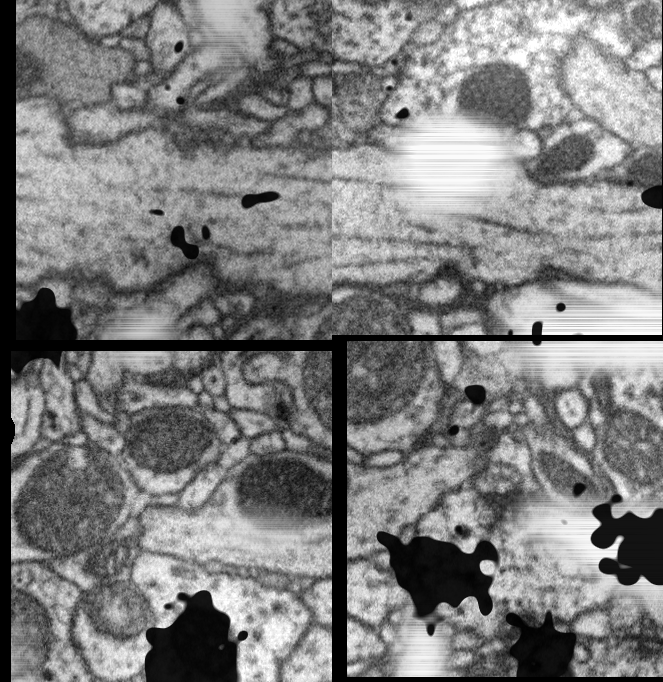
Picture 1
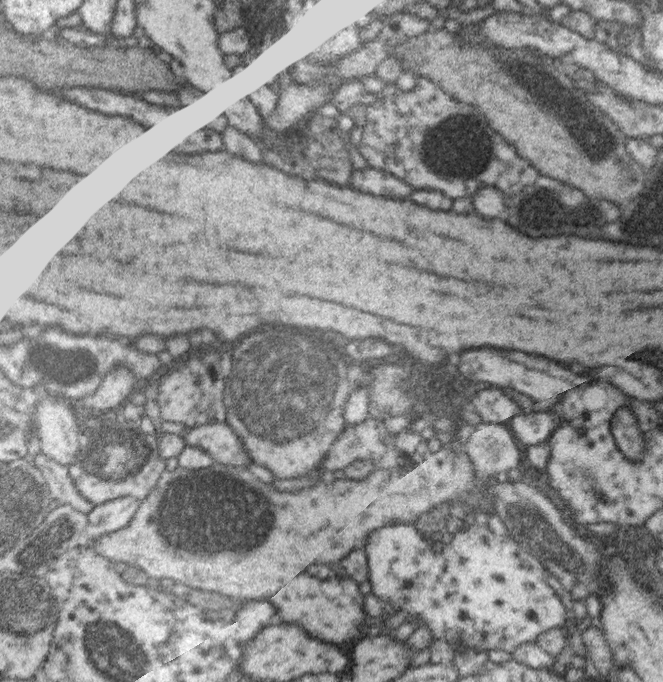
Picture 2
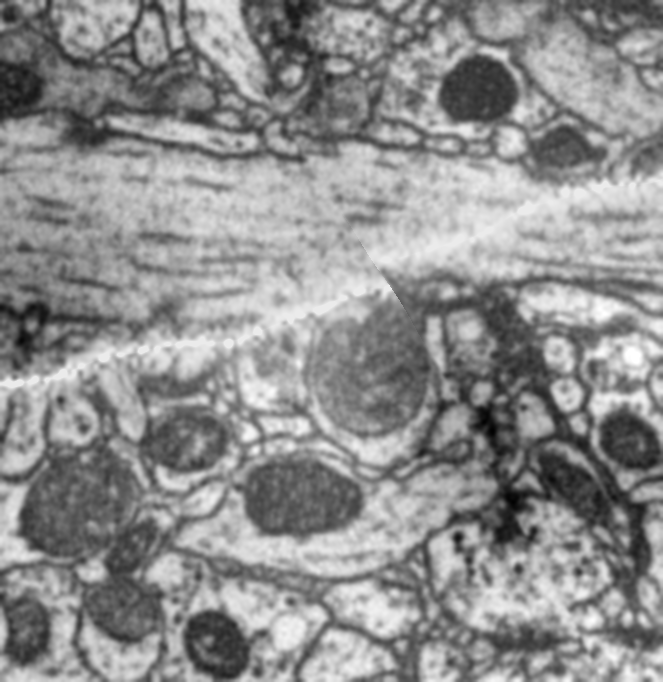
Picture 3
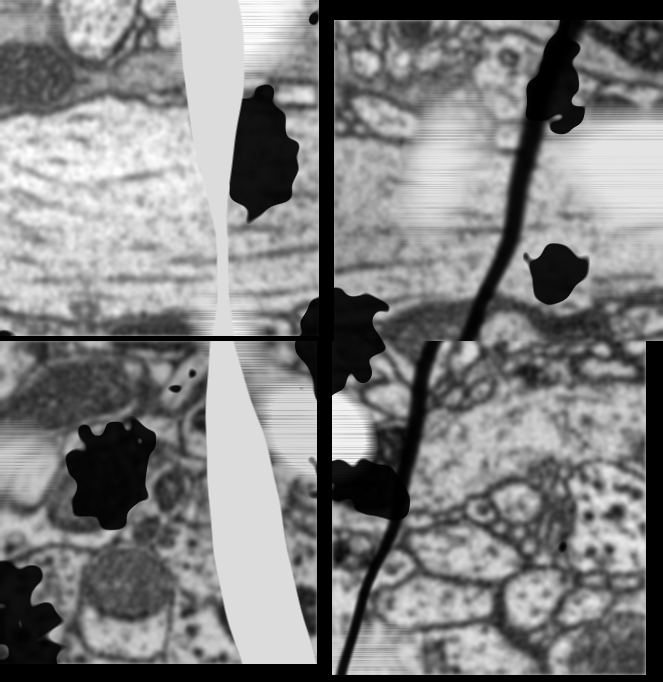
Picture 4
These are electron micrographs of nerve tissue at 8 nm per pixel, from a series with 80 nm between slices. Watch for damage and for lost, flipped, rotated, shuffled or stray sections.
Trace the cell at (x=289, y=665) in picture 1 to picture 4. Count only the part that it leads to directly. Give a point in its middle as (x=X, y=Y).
(x=426, y=601)

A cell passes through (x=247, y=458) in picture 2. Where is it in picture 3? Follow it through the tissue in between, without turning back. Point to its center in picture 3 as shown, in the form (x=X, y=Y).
(x=299, y=426)

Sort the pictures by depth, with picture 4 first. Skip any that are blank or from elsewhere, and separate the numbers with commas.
4, 2, 3, 1

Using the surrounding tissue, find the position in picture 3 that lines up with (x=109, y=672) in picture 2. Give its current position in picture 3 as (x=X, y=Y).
(x=217, y=668)

